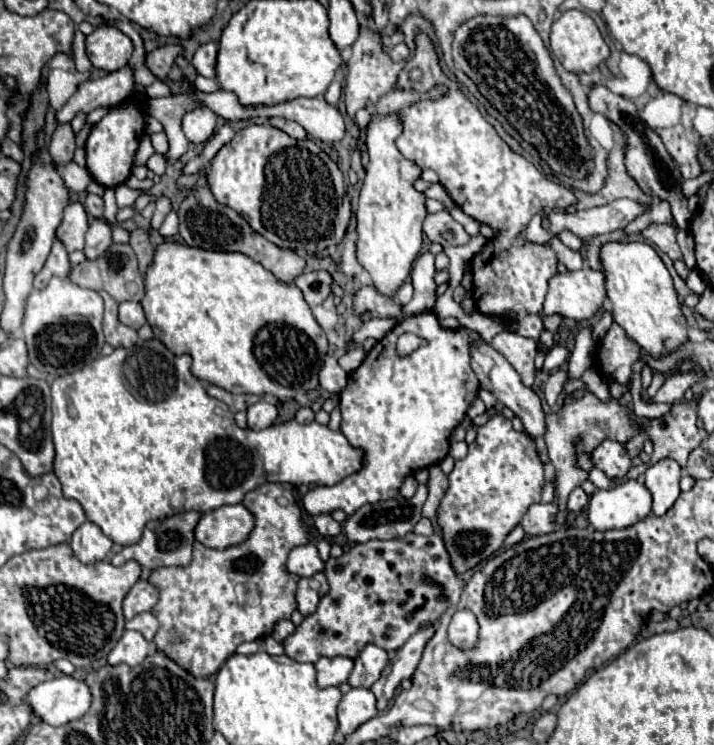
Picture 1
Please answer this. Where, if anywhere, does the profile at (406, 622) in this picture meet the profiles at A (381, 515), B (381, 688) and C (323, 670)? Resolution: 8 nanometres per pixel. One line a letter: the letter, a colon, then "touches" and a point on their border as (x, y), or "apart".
A: touches (382, 539)
B: touches (412, 634)
C: touches (334, 656)

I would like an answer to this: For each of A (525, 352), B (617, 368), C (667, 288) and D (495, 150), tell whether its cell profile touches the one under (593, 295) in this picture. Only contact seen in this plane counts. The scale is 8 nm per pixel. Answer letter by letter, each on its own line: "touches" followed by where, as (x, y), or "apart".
A: apart
B: apart
C: touches (605, 282)
D: touches (545, 294)

